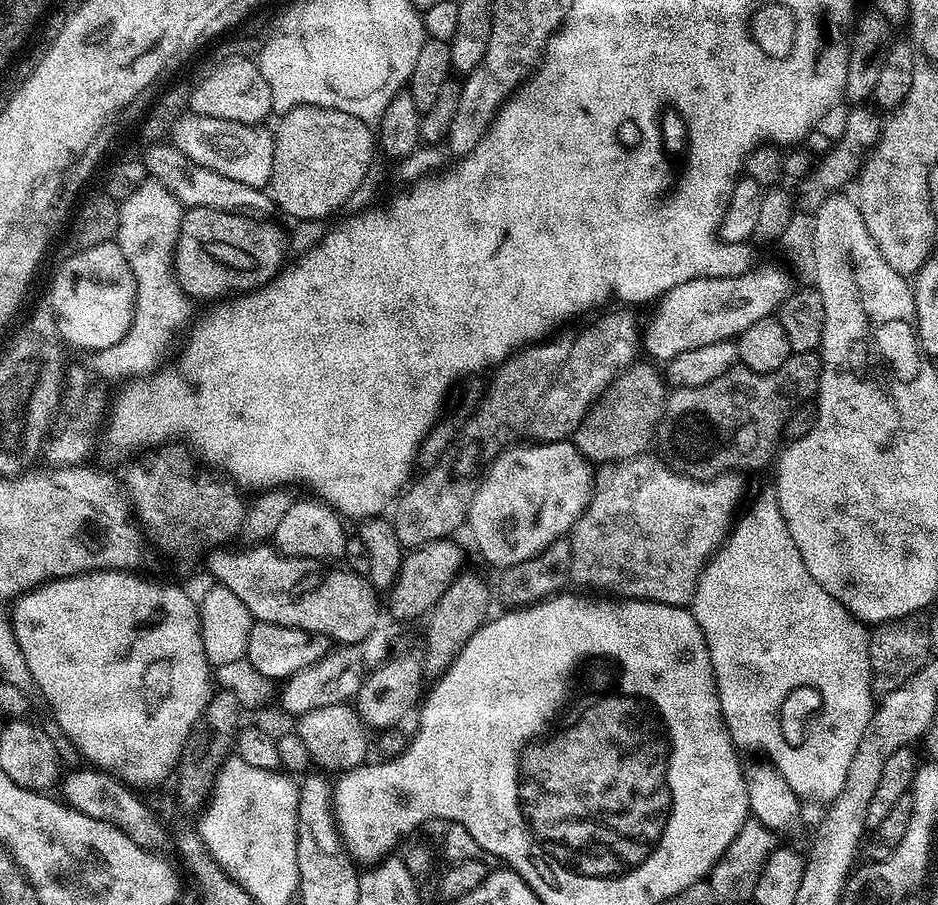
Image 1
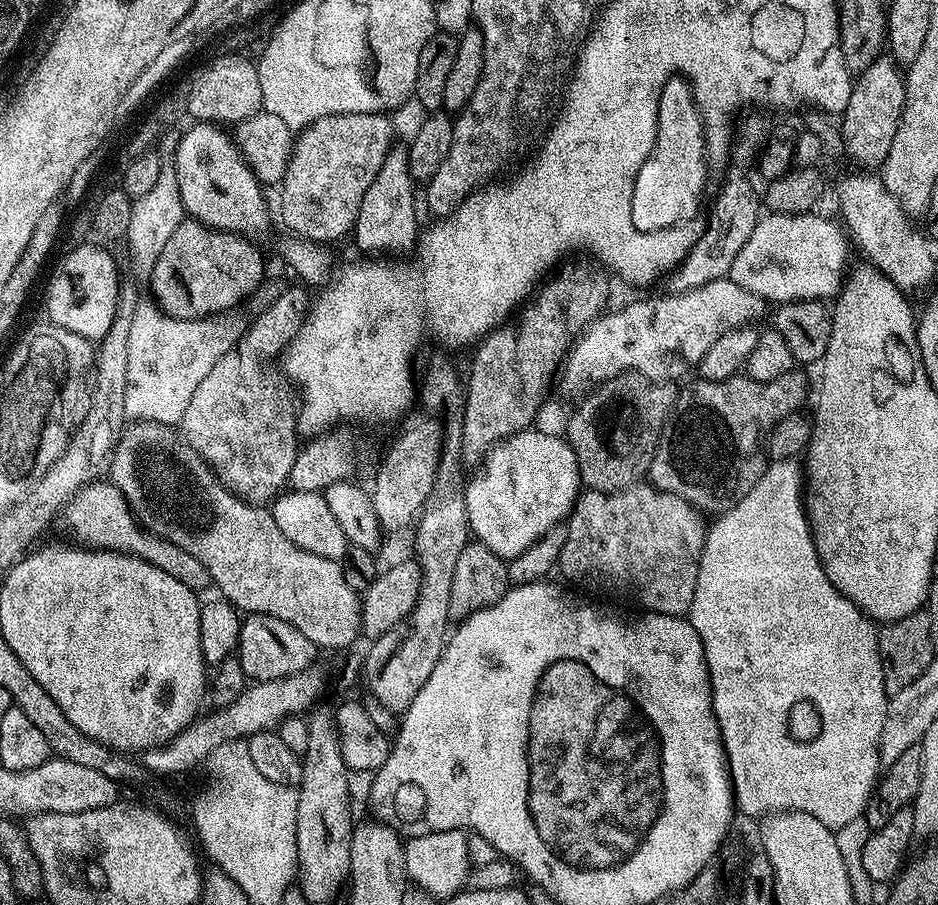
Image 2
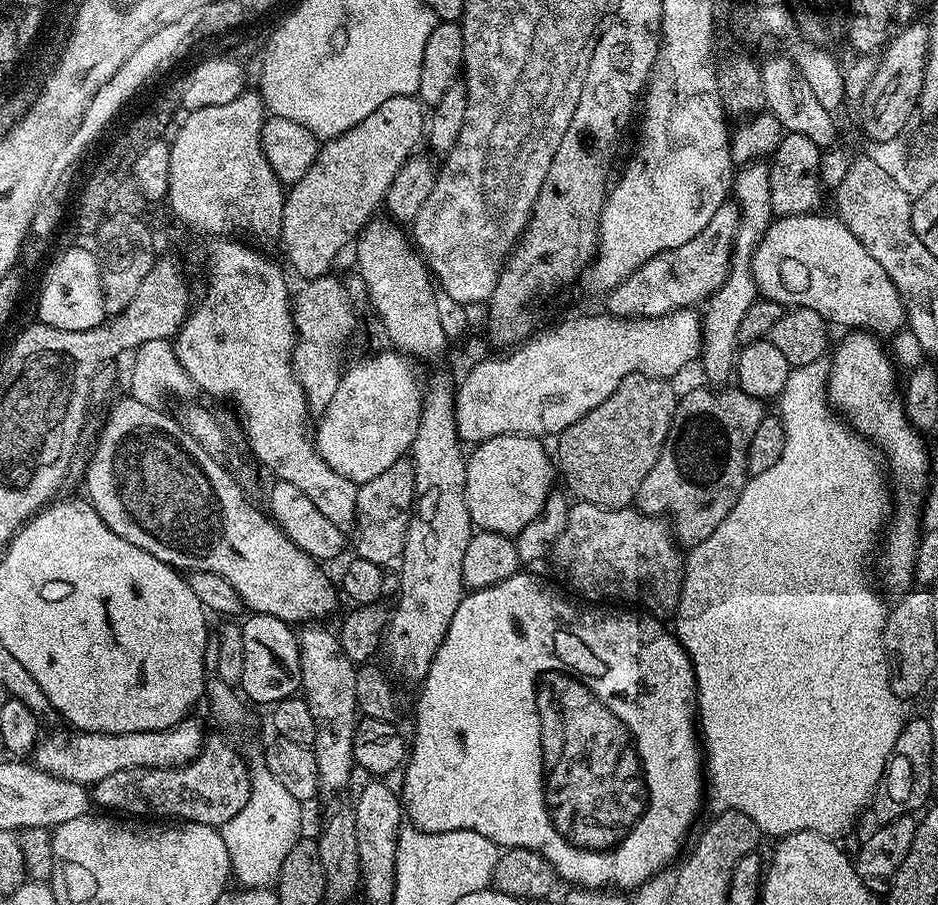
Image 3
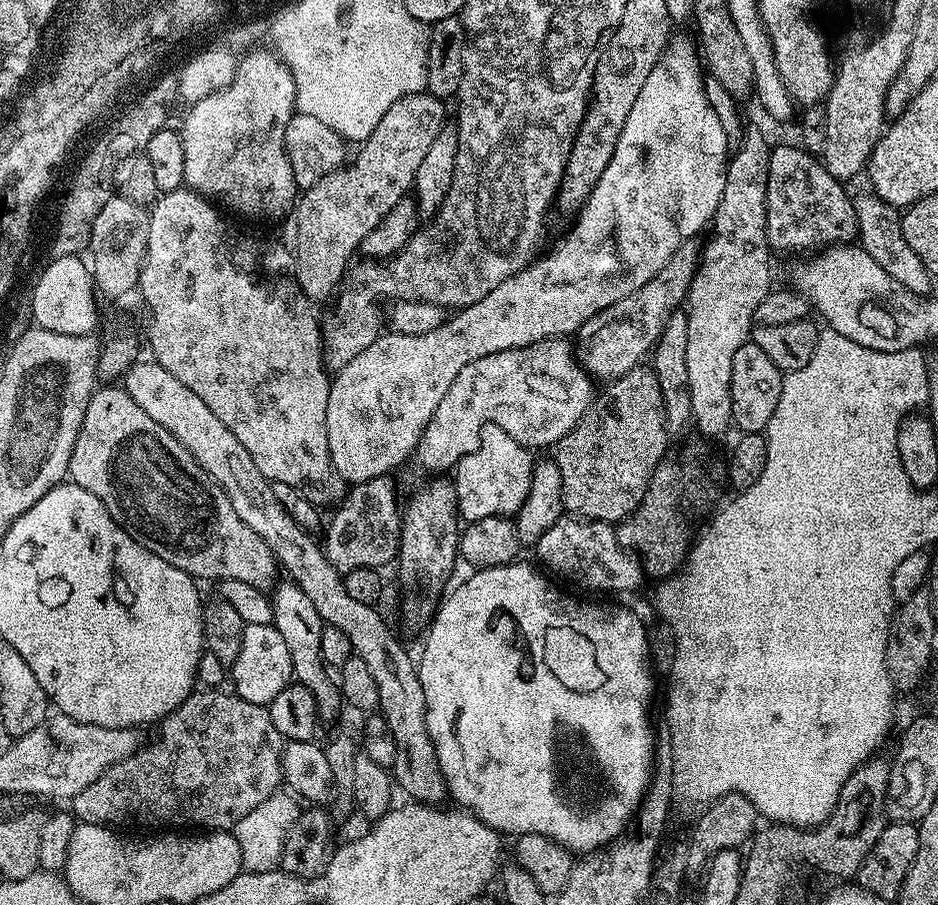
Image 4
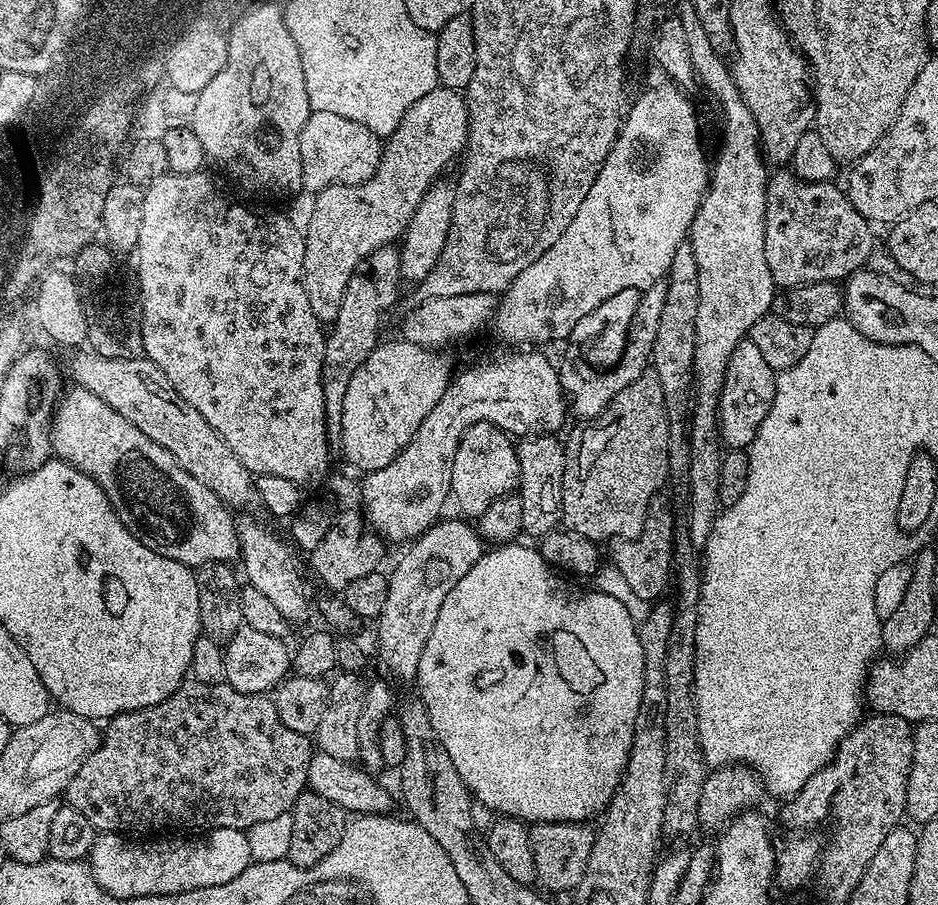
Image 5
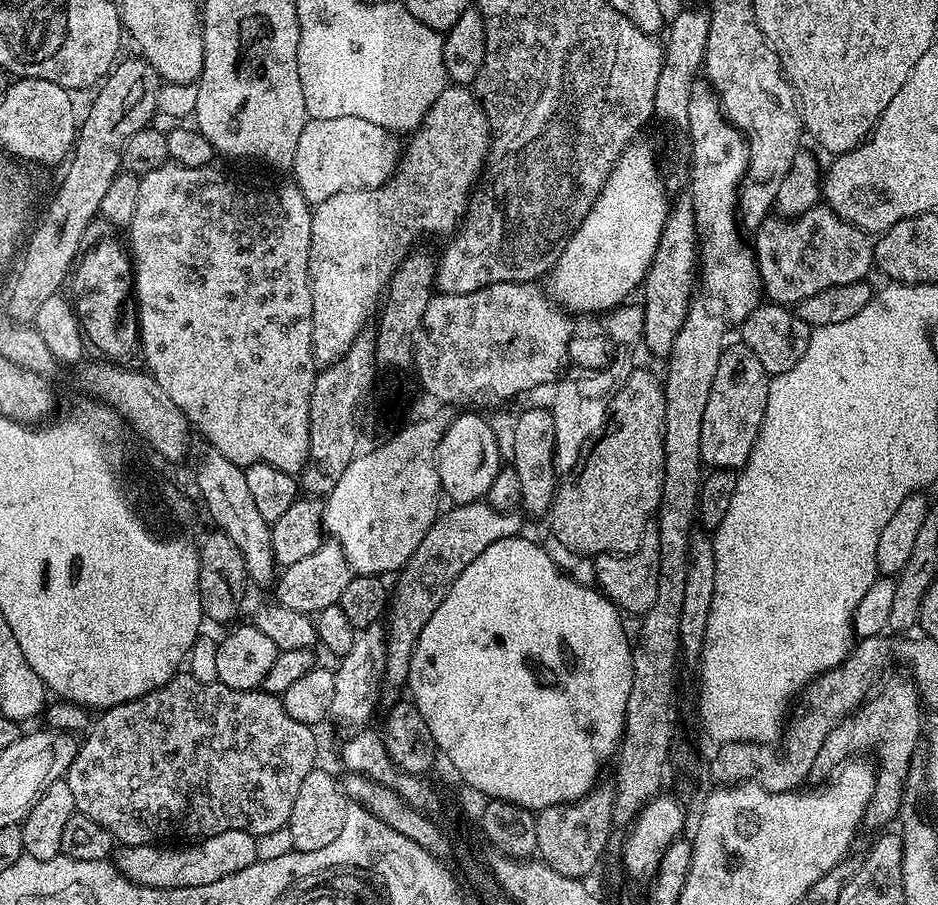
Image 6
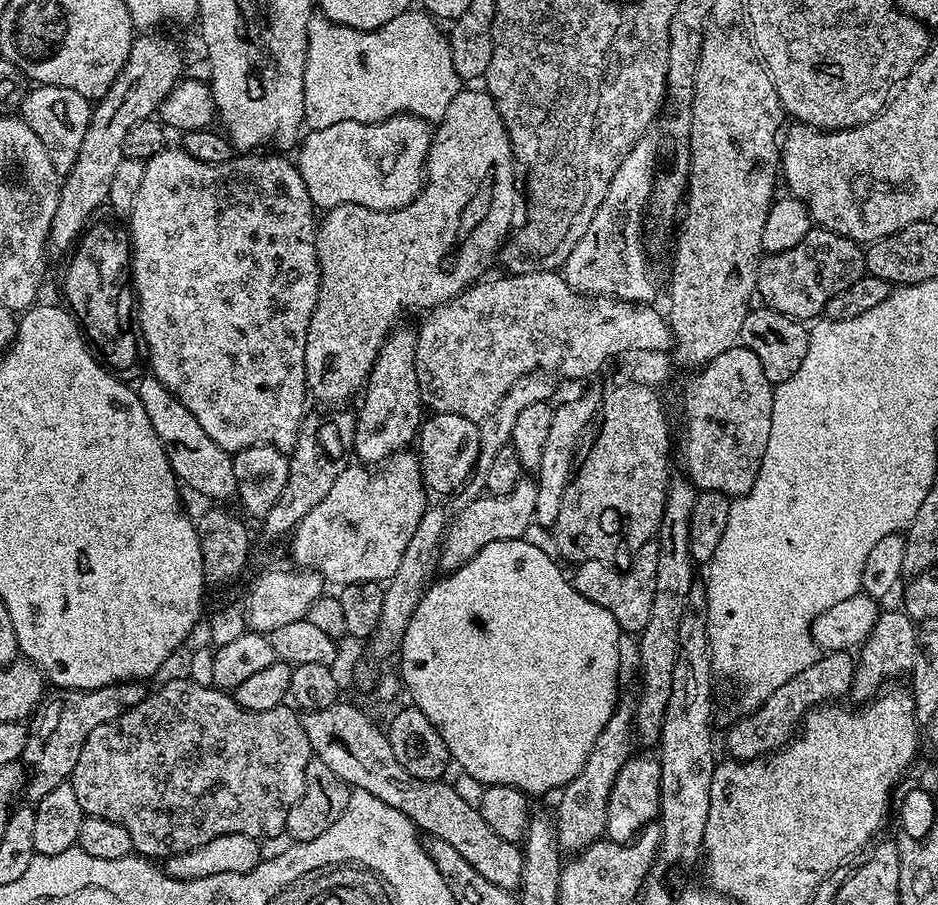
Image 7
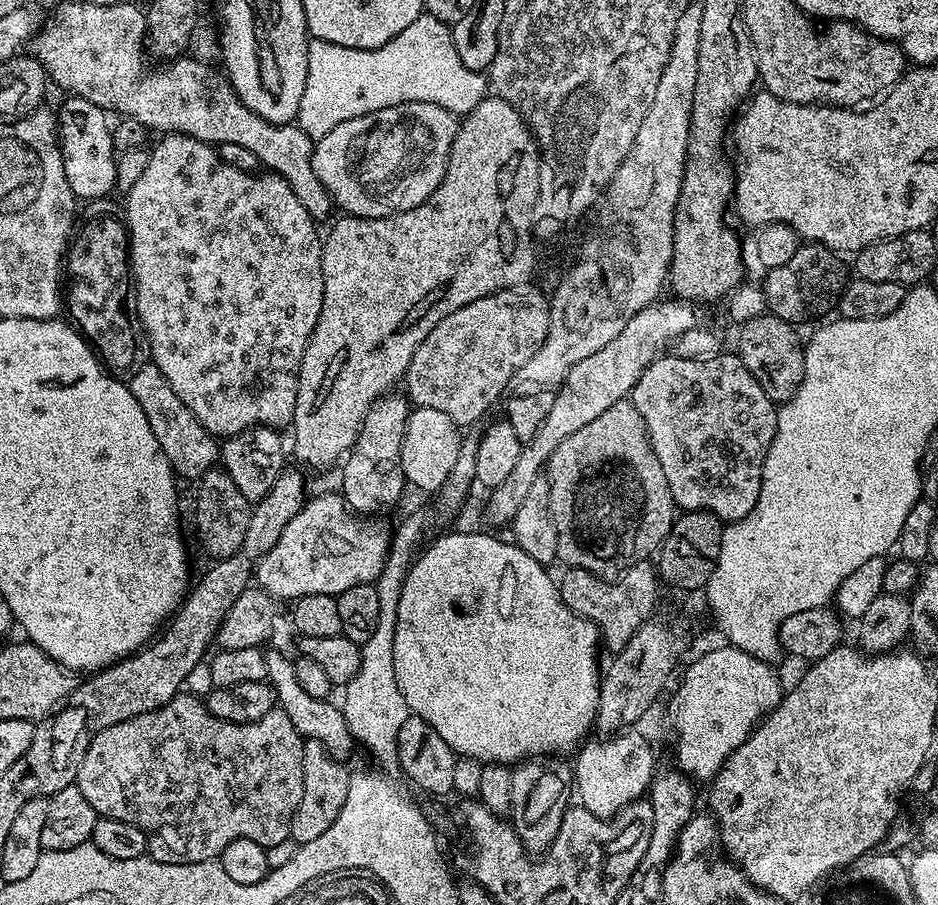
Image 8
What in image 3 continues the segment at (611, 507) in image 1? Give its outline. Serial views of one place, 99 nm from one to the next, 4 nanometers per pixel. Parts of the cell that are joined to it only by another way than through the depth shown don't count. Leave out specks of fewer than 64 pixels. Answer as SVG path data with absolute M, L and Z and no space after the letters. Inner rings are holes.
M585 500L573 503L568 509L566 530L562 530L562 535L552 547L551 560L557 574L576 592L585 592L588 596L605 596L608 602L629 600L632 603L629 605L639 606L657 618L672 618L676 615L682 594L685 557L671 527L661 517L645 516L632 506L603 508Z

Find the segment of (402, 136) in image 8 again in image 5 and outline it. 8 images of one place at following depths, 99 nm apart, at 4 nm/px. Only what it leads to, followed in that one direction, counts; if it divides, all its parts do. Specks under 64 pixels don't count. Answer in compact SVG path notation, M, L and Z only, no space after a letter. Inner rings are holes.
M330 110L309 111L298 138L303 191L315 194L332 184L360 184L369 180L378 166L381 151L381 137L375 136L362 122L342 118L342 114L330 114Z

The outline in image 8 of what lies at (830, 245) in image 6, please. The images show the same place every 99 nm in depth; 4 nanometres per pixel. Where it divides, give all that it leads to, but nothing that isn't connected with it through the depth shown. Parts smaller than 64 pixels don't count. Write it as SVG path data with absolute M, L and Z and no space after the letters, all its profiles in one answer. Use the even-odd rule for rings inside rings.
M815 242L801 243L790 262L769 268L763 273L762 287L767 311L793 326L827 317L827 312L837 307L840 295L850 279L849 265L847 268L840 260L843 259L831 248Z

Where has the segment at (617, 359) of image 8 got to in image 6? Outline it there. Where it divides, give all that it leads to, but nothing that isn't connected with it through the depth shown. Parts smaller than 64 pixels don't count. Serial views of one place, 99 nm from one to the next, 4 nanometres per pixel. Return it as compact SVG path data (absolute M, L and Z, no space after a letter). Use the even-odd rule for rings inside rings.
M487 502L452 504L446 508L433 521L420 546L399 571L396 586L393 585L386 616L388 649L384 671L385 685L393 684L401 689L407 685L410 658L414 654L418 634L422 634L422 626L430 622L430 617L442 602L442 598L446 598L458 574L462 574L462 570L466 570L466 566L470 566L470 562L474 562L474 558L478 558L478 554L482 554L486 546L502 538L521 535L519 511L499 512Z

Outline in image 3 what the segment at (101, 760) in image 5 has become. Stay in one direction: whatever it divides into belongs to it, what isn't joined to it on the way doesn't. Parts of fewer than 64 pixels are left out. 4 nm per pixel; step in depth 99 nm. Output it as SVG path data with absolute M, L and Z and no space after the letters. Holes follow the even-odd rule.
M216 736L205 739L204 748L188 764L177 764L175 768L135 768L134 770L118 770L118 774L110 774L102 778L91 789L90 796L93 801L101 804L101 809L112 814L129 812L132 818L171 818L176 822L189 824L211 824L222 826L250 798L252 779L248 773L248 765L239 751L235 752L222 737Z

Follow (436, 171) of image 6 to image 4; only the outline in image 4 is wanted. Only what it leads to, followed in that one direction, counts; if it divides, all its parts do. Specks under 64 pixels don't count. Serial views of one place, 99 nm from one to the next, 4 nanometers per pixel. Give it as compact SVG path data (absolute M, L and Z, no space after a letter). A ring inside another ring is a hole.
M426 90L398 98L398 102L382 114L378 126L374 126L374 134L363 140L359 145L360 153L353 160L351 157L347 166L326 174L314 182L314 186L303 189L294 208L297 240L294 244L294 271L296 281L309 300L319 302L328 295L329 299L341 287L349 271L348 259L357 255L362 238L366 238L366 234L370 234L370 230L374 230L374 226L378 226L378 222L382 222L382 218L386 218L386 214L390 214L390 210L394 210L394 206L398 206L398 202L413 191L418 165L422 163L422 158L426 158L434 138L438 138L438 130L445 126L444 104L441 97L432 96Z

